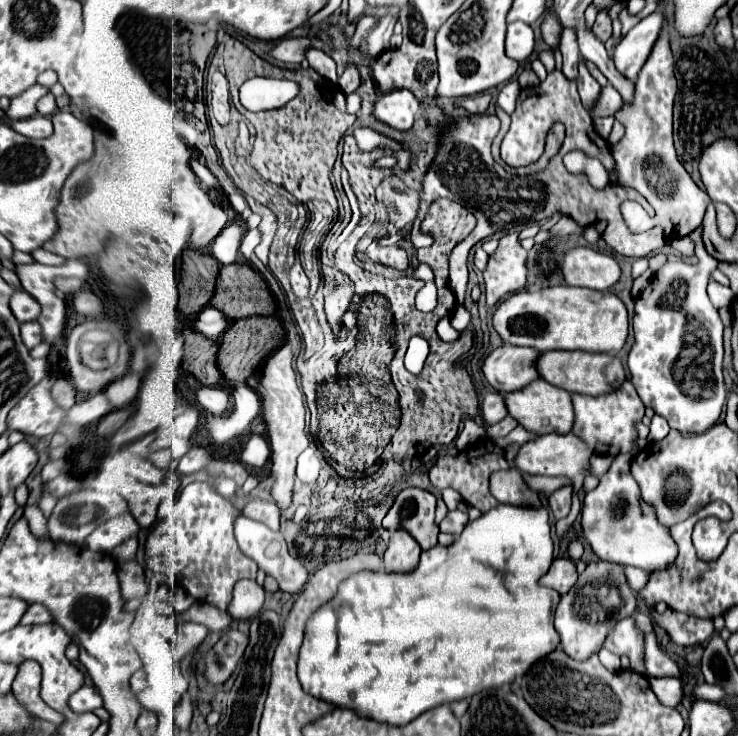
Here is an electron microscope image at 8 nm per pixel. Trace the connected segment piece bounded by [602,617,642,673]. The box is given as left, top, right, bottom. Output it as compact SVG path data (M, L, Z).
M632 617L616 623L616 627L608 631L602 647L606 647L608 651L616 655L628 655L630 669L642 673L642 659L640 659L642 657L642 631L636 629Z

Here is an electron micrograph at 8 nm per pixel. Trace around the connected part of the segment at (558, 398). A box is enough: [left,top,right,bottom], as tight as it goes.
[504,379,572,435]

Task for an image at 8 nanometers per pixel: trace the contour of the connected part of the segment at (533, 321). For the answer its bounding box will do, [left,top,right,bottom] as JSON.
[492,285,628,353]

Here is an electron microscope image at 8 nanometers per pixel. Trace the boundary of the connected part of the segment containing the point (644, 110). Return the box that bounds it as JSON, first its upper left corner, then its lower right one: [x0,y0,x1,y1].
[564,21,712,239]

